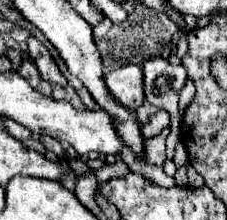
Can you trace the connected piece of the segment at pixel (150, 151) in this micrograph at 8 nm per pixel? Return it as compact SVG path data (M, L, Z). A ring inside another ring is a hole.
M166 128L155 138L147 138L145 140L145 162L147 164L155 164L155 166L163 166L167 160L166 154L166 138L170 133L170 128Z

